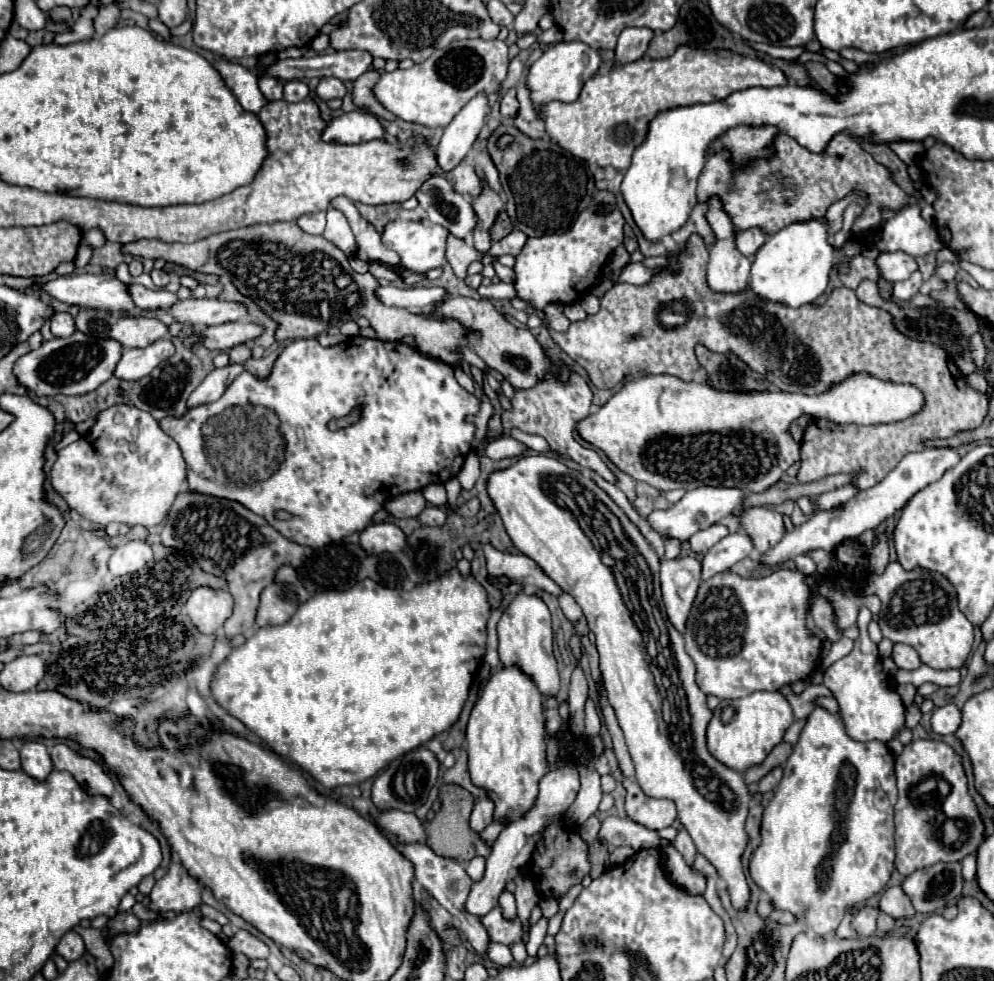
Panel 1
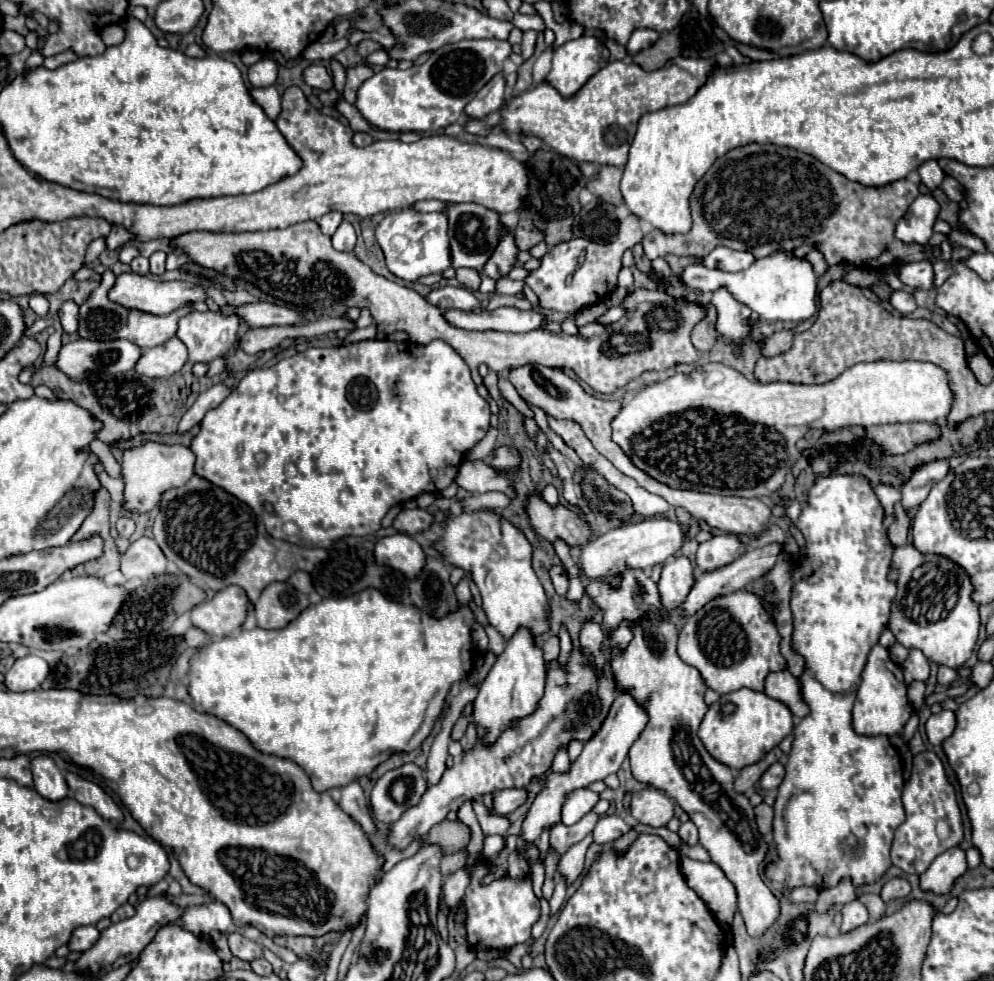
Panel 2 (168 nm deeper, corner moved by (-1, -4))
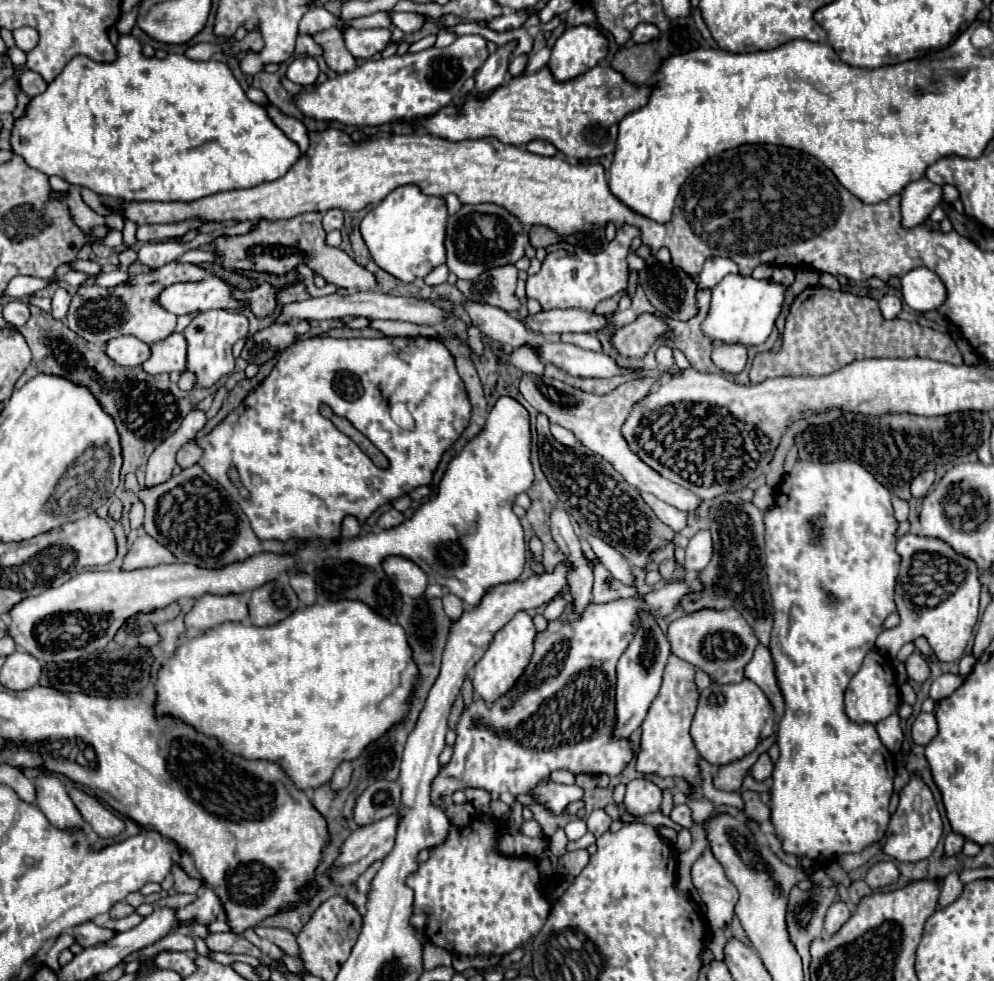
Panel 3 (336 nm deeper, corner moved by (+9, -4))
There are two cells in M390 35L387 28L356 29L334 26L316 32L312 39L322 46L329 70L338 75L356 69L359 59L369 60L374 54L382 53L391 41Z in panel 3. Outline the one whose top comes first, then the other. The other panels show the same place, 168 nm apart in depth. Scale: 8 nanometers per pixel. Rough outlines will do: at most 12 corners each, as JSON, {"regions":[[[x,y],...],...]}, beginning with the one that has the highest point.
{"regions":[[[337,26],[316,32],[324,60],[336,75],[356,69]],[[343,28],[354,59],[369,60],[391,41],[387,28]]]}

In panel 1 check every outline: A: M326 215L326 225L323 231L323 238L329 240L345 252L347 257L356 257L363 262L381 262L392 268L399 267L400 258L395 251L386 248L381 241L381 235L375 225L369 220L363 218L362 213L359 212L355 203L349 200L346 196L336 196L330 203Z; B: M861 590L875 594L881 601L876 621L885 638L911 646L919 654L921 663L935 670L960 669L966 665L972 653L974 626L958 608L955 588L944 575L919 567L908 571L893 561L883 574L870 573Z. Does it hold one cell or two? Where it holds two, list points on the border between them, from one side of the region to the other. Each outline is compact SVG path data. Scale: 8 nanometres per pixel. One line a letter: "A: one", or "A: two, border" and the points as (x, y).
A: two, border (330, 207), (335, 207), (346, 217), (355, 240), (354, 256)
B: one

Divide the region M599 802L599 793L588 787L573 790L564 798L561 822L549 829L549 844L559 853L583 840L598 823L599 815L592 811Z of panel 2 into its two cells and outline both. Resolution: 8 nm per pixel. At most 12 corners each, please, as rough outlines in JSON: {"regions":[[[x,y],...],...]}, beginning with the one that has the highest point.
{"regions":[[[588,787],[564,798],[562,824],[576,824],[592,811],[599,793]],[[590,811],[579,822],[549,829],[549,844],[559,853],[583,840],[598,823]]]}

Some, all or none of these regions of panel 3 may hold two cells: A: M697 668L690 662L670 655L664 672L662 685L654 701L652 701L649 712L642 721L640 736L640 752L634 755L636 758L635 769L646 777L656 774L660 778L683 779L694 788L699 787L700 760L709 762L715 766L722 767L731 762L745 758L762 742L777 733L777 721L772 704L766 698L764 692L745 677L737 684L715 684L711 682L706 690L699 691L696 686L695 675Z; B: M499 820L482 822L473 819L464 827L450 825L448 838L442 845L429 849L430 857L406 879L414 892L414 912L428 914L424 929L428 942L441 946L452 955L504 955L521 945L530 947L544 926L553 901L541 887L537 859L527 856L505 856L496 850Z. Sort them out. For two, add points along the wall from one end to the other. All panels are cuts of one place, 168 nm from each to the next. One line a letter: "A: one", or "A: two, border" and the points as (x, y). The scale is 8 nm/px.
A: two, border (700, 691), (688, 733), (701, 759)
B: one

